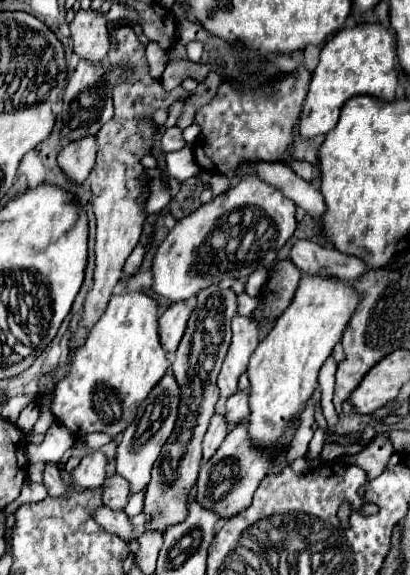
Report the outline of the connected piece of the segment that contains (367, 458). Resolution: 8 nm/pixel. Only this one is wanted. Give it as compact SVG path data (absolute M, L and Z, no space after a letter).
M378 435L378 437L370 443L370 447L364 447L364 451L352 455L352 457L348 459L348 463L362 467L362 469L368 473L368 479L372 481L374 477L378 477L378 475L386 469L392 453L394 453L392 441L390 441L386 435Z

